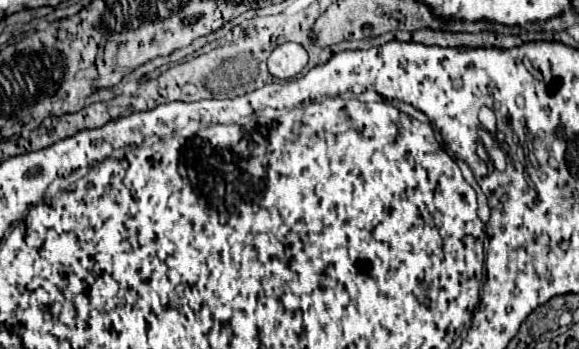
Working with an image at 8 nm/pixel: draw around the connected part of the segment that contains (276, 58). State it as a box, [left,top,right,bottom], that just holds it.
[268,43,308,79]

